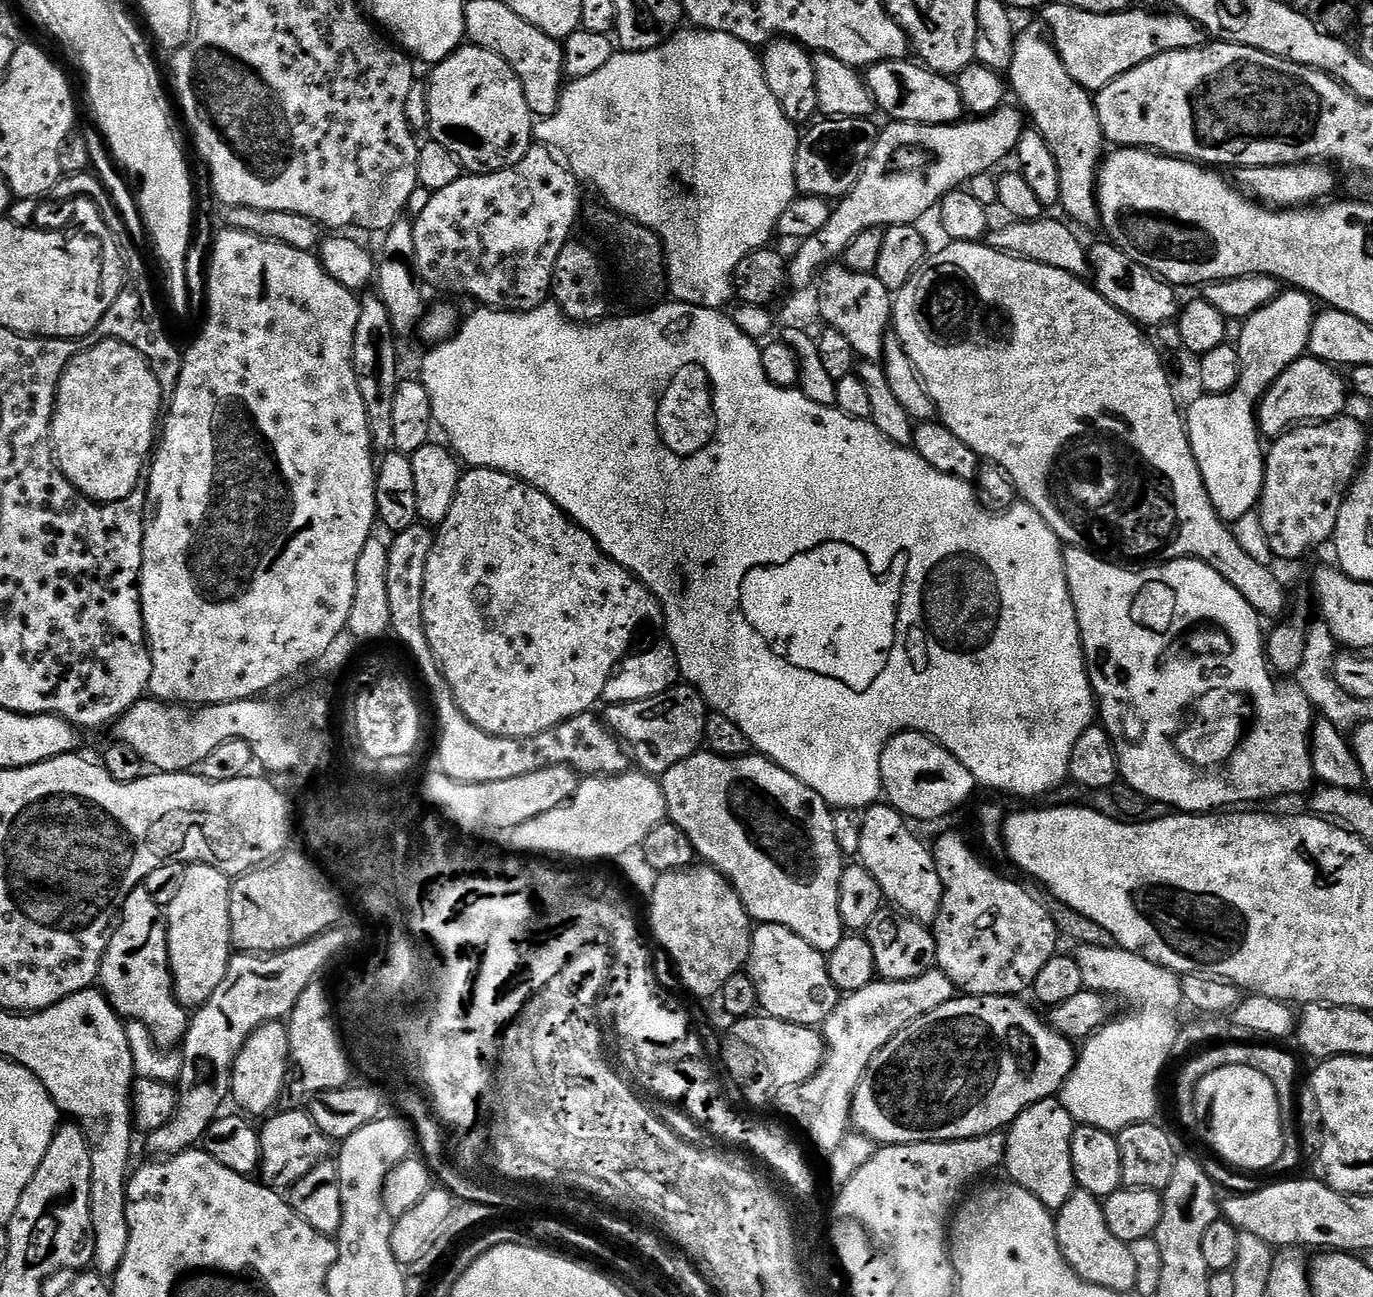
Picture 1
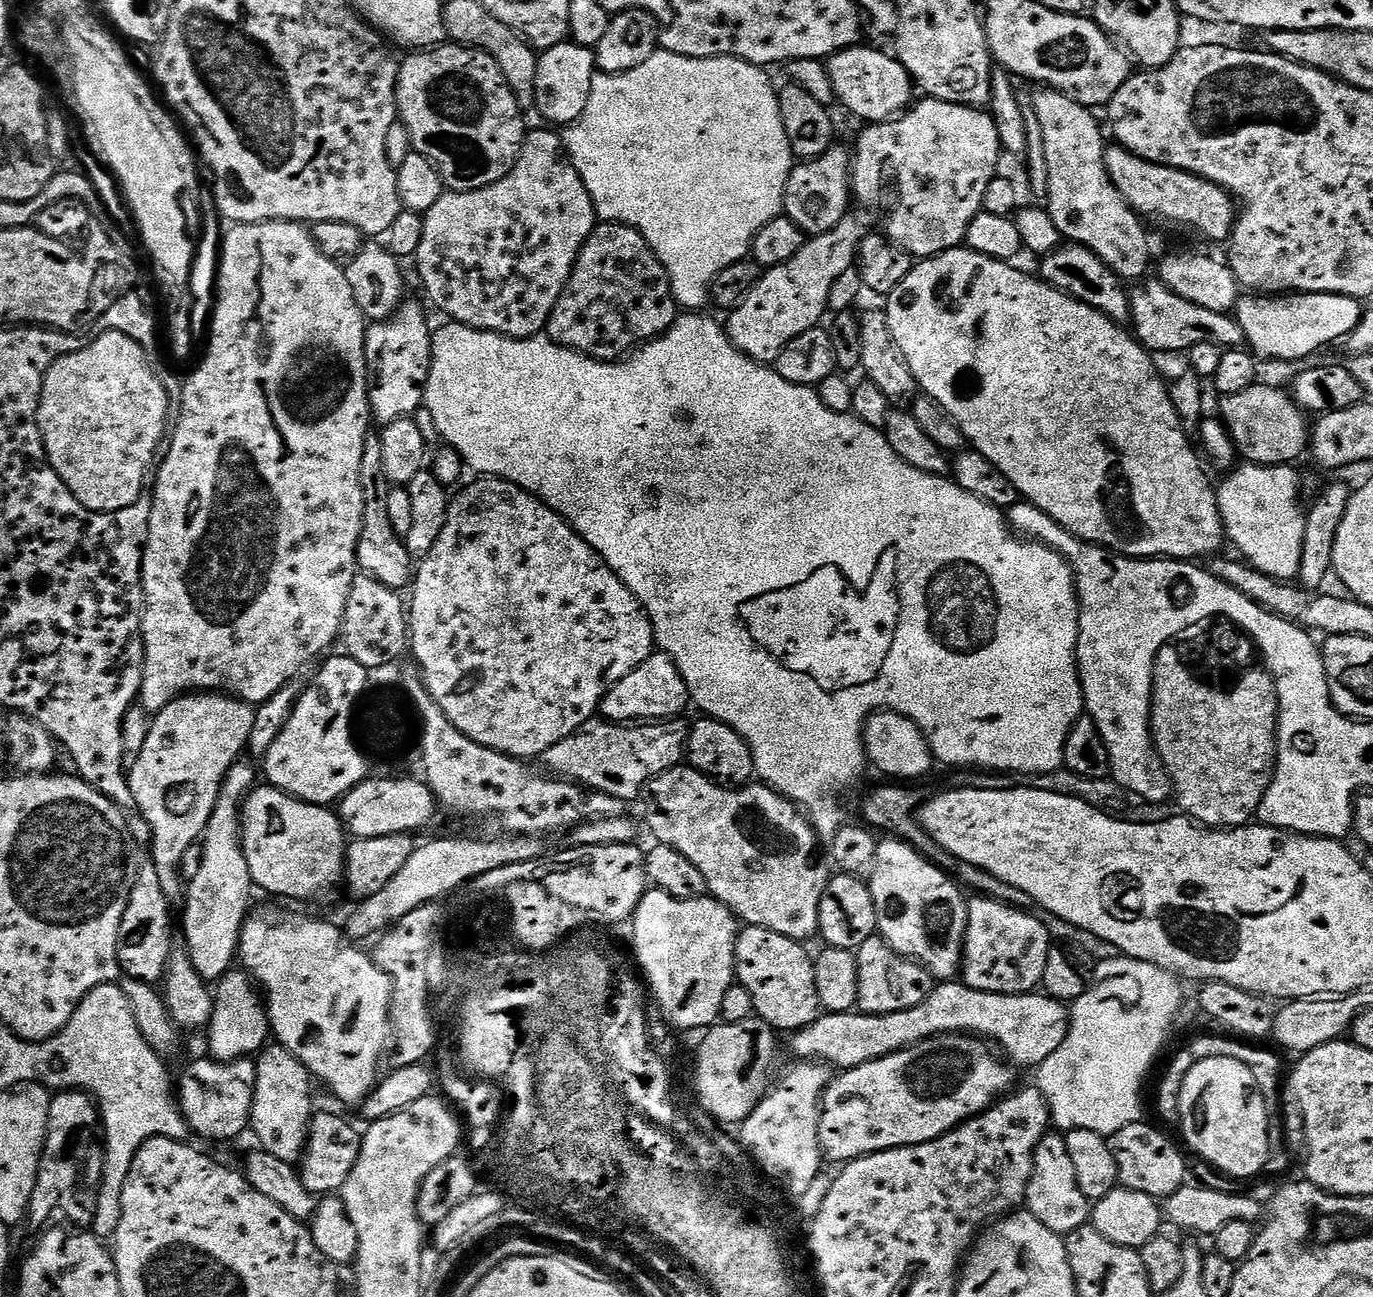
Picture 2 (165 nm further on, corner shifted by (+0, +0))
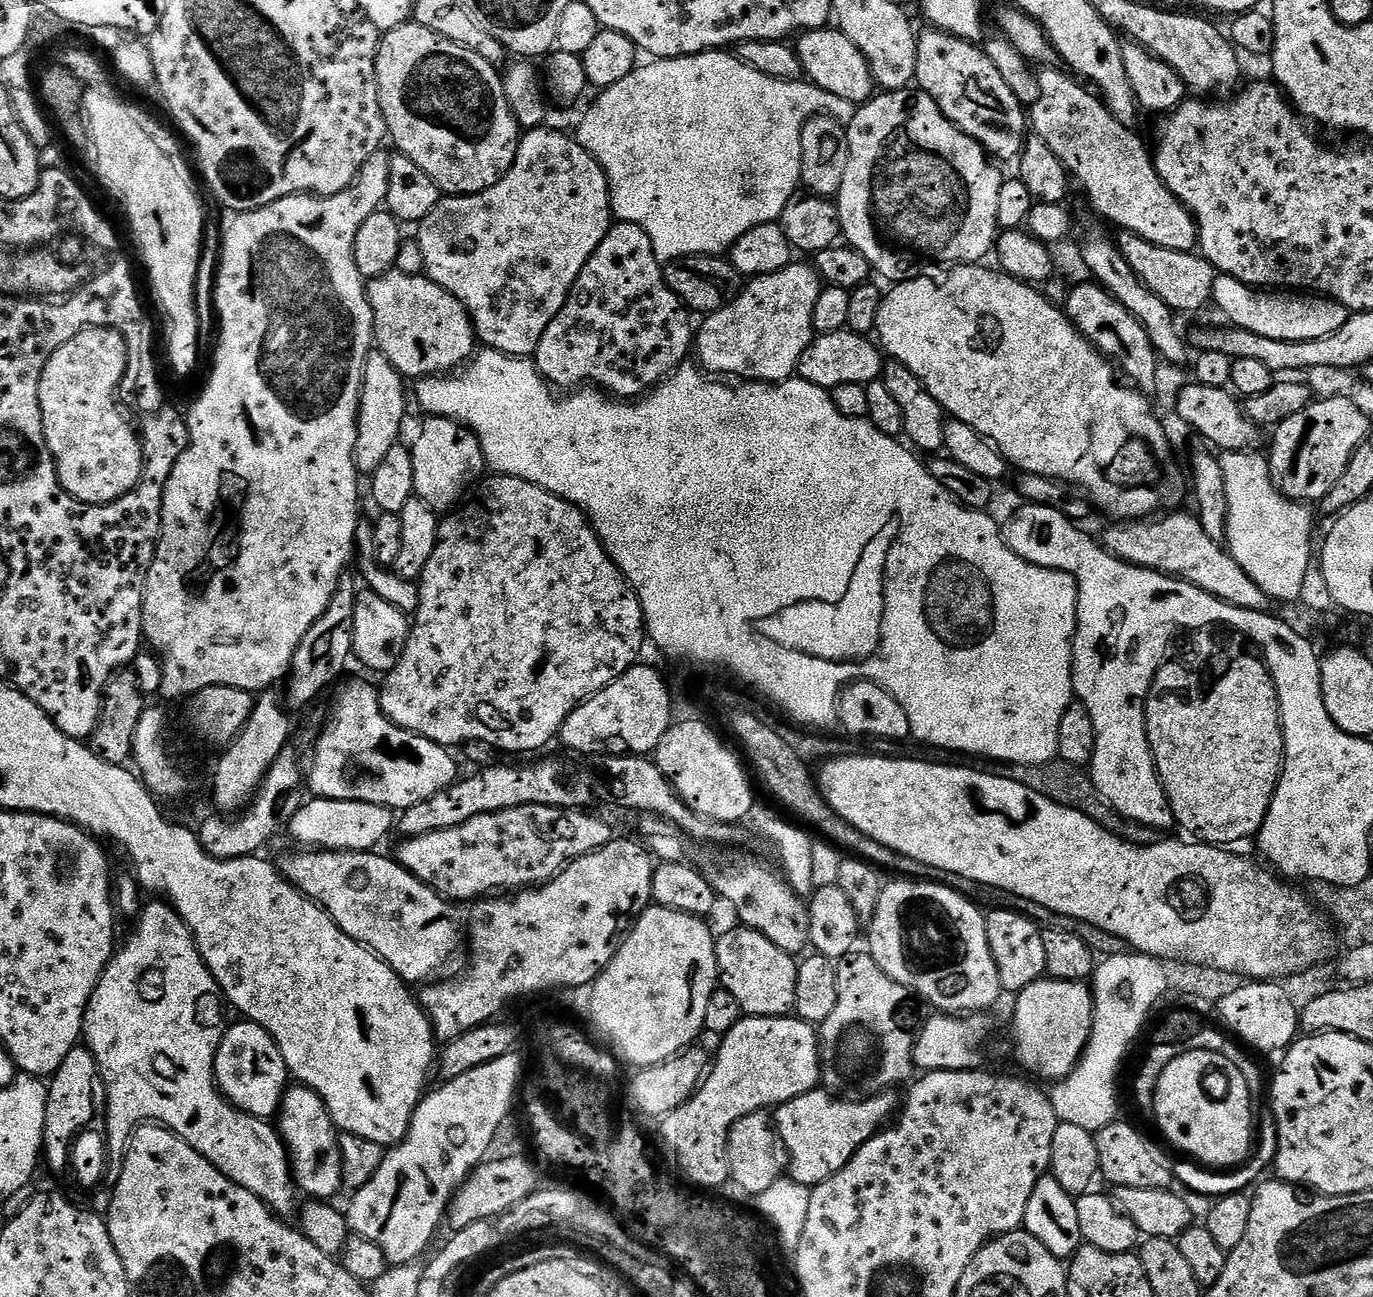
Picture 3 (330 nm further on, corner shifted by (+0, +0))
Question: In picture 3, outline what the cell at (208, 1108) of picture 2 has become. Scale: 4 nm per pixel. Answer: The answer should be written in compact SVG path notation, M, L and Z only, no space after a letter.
M241 1019L240 1024L227 1025L216 1055L216 1087L232 1107L259 1120L271 1121L279 1113L284 1093L290 1087L290 1073L278 1042L265 1028Z

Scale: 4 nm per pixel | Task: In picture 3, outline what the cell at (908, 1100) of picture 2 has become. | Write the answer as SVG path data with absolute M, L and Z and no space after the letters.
M828 1090L807 1092L780 1105L774 1112L774 1128L786 1153L787 1175L797 1183L809 1186L826 1182L834 1174L838 1174L838 1170L842 1170L846 1166L846 1162L850 1162L850 1158L854 1158L854 1154L867 1140L881 1131L893 1119L897 1108L898 1100L896 1104L892 1094L867 1098L837 1098Z

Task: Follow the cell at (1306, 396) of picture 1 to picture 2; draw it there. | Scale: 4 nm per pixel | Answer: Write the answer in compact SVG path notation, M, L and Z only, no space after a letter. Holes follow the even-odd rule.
M1257 382L1242 394L1230 394L1219 401L1219 419L1230 434L1232 445L1247 463L1292 466L1310 448L1310 420L1287 391ZM1308 420L1309 424L1308 424Z

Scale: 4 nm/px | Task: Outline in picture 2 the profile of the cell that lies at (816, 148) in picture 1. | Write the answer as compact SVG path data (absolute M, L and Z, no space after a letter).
M833 146L813 160L797 163L788 175L784 191L783 215L790 217L809 237L821 236L849 215L848 200L852 194L853 153L839 146Z

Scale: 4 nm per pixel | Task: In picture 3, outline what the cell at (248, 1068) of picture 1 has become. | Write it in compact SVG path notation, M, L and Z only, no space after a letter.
M289 1087L284 1093L278 1113L278 1131L284 1147L288 1149L288 1162L292 1165L292 1178L301 1193L313 1200L335 1201L344 1188L344 1154L340 1151L341 1137L328 1107L313 1088Z

